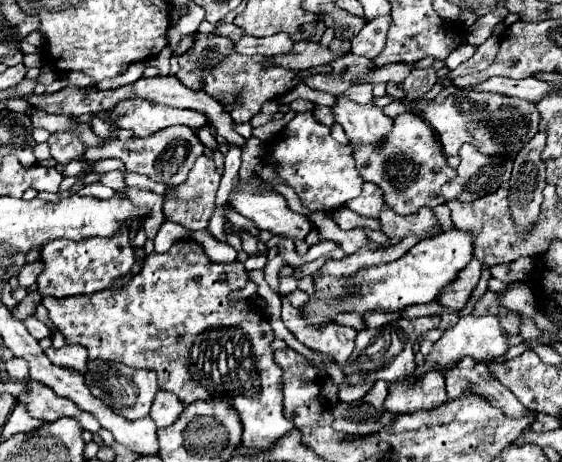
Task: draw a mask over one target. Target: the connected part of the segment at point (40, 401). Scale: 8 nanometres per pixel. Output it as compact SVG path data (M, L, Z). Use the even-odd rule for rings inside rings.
M35 380L29 382L29 388L31 388L31 392L19 396L17 402L21 402L33 418L39 418L43 422L53 422L57 418L67 416L67 418L75 418L83 430L89 430L93 434L99 432L101 426L99 426L97 418L93 414L77 408L71 400L57 396L51 388L47 388L41 382L35 382Z

